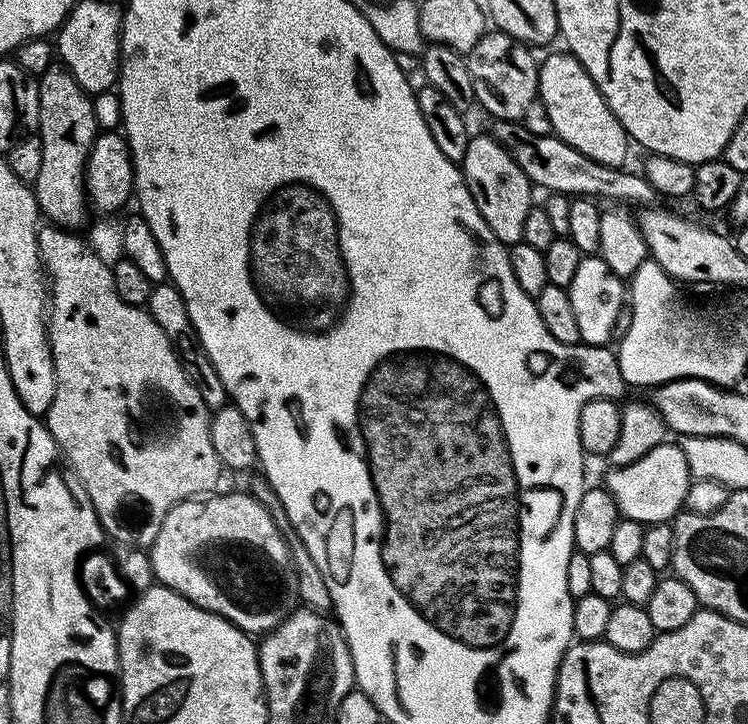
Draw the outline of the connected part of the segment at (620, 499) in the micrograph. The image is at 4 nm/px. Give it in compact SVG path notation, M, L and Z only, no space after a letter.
M676 442L660 444L646 458L638 458L630 466L612 468L606 487L616 503L616 511L625 520L636 520L645 526L671 521L684 508L690 475L683 454Z

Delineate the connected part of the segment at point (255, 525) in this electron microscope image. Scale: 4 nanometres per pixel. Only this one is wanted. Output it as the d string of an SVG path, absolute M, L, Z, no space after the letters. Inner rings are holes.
M229 490L207 498L193 498L175 504L150 545L154 574L163 587L174 590L192 604L224 616L249 634L267 634L297 611L300 595L296 567L290 558L288 542L274 526L274 518L247 491Z

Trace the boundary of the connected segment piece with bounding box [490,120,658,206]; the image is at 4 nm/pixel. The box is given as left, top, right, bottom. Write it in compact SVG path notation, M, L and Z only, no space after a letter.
M492 120L490 126L492 126L490 134L508 151L510 158L518 162L522 174L526 174L528 181L537 189L545 188L545 193L559 194L569 198L612 200L608 202L629 200L632 204L640 204L639 206L652 206L657 203L658 193L639 171L628 172L629 170L624 168L611 168L594 162L586 158L586 154L574 150L574 146L559 140L554 134L551 136L530 134L530 130L526 130L523 122Z

